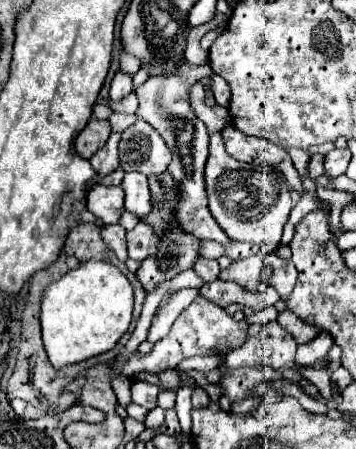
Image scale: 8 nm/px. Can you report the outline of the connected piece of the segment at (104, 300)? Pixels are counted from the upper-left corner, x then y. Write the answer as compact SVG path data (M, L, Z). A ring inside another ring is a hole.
M102 260L80 262L78 268L68 270L60 280L46 286L46 290L42 292L42 302L40 302L40 324L42 324L44 348L52 366L62 368L62 366L82 362L90 356L98 356L114 348L118 338L130 326L132 304L134 304L134 296L132 296L132 286L128 278L116 266Z

